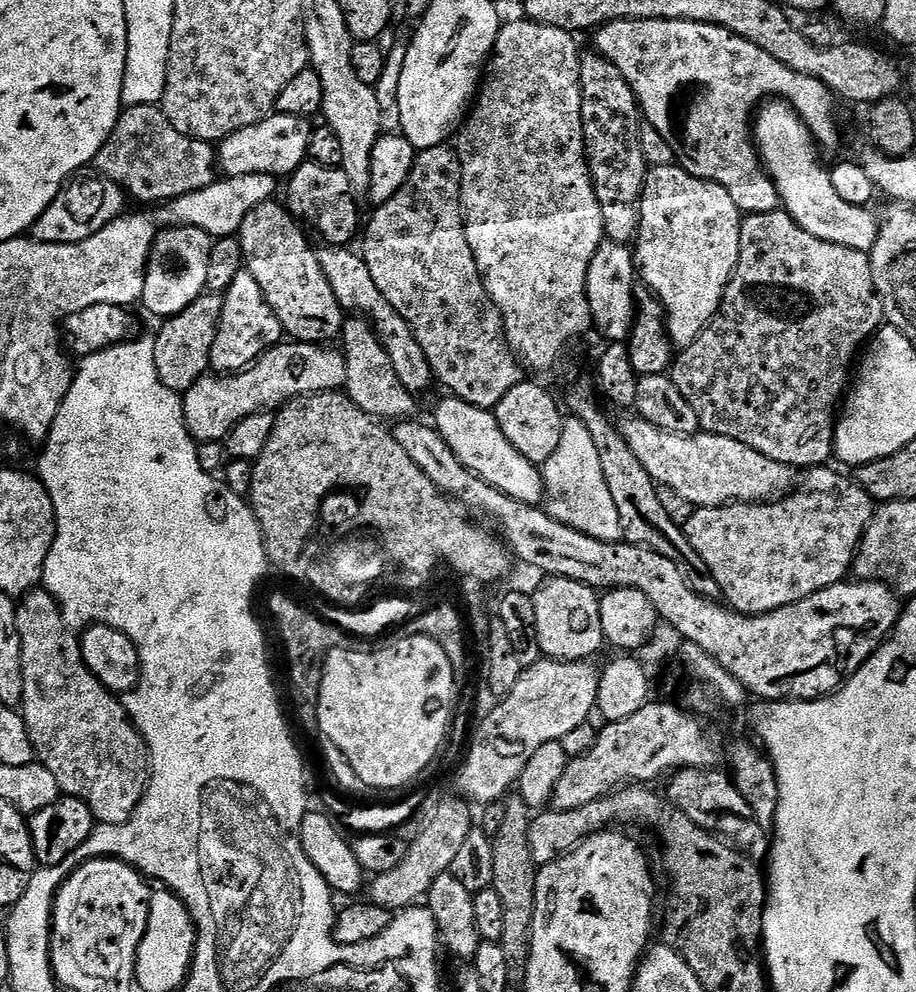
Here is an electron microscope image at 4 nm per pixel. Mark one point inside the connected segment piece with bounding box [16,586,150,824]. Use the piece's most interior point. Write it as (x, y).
(82, 733)

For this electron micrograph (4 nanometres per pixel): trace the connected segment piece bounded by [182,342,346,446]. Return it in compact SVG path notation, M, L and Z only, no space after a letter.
M281 342L268 349L241 372L203 376L190 390L183 393L184 425L197 445L219 445L228 432L242 418L259 412L279 410L298 396L315 392L334 392L346 382L346 362L343 351L331 352L331 347L320 344Z

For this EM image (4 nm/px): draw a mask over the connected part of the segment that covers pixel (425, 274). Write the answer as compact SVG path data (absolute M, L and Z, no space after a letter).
M441 146L417 151L412 173L408 175L408 180L402 186L402 190L398 190L398 194L394 194L394 198L390 198L386 203L379 205L375 209L376 213L369 220L367 217L366 227L362 232L362 240L364 236L362 255L366 266L370 270L370 278L374 278L374 286L378 286L378 290L382 290L382 298L386 302L390 302L390 306L394 306L394 310L398 314L402 314L402 318L410 326L410 330L414 334L418 346L422 346L422 354L426 356L426 362L432 367L433 377L439 383L441 380L452 391L449 393L455 399L462 402L470 402L470 406L495 410L498 402L502 402L502 398L506 398L506 394L510 394L510 390L514 390L514 386L521 384L525 379L526 372L520 361L516 359L511 348L509 348L507 340L501 338L499 335L496 335L497 337L476 336L476 320L483 318L484 307L487 309L490 301L487 292L484 290L484 280L480 277L478 266L474 262L474 254L470 250L470 242L466 242L464 210L460 206L460 162L457 153L453 149L451 152L450 149L451 147Z

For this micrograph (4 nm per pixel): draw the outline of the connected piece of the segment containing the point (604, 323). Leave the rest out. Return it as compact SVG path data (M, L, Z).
M605 239L604 243L598 246L590 262L590 270L584 287L595 331L600 331L605 336L605 341L624 342L632 333L634 315L632 293L637 284L638 273L633 249L628 244L615 244L613 240Z

